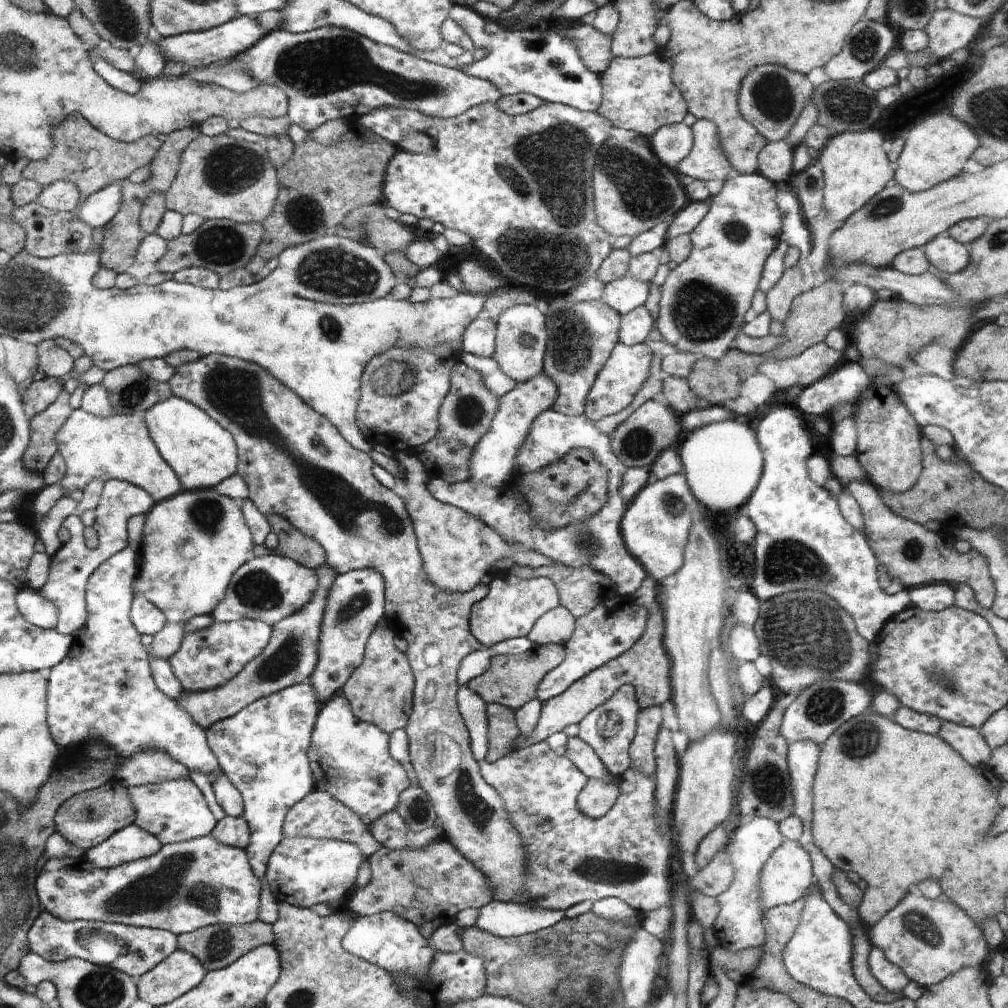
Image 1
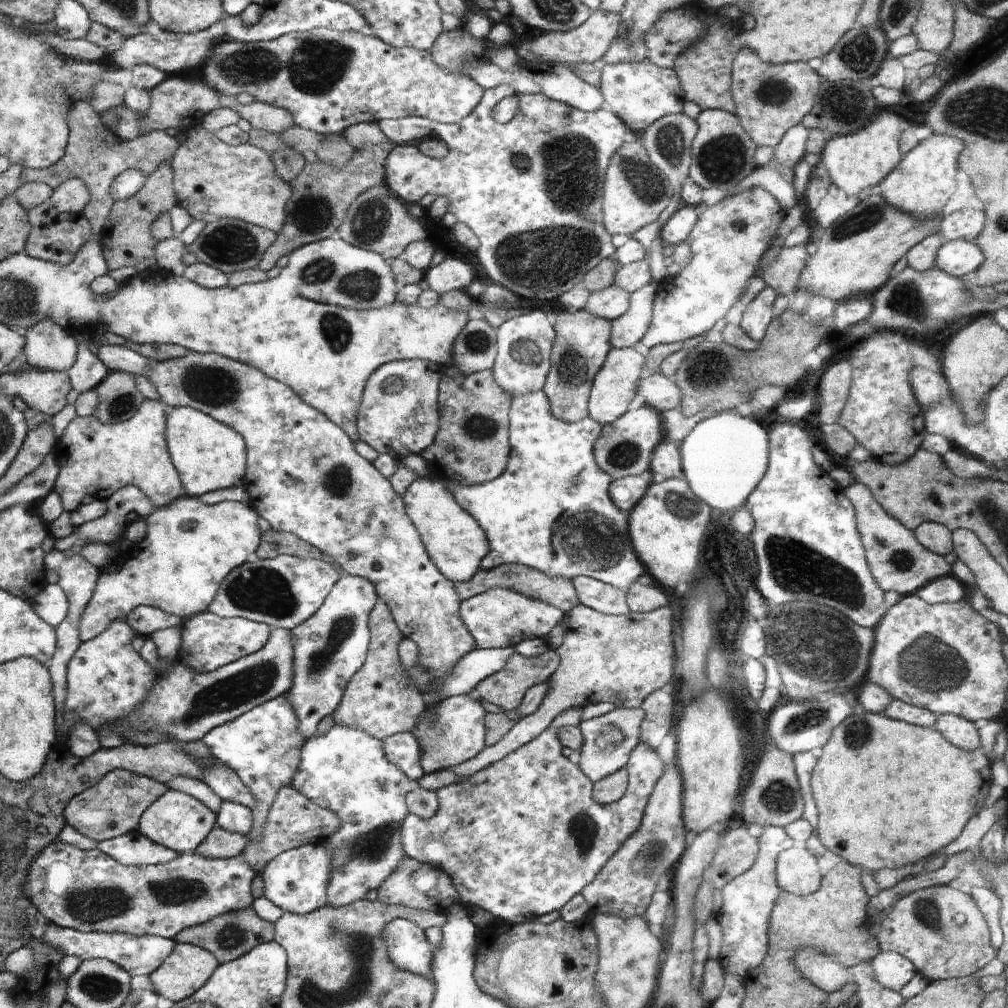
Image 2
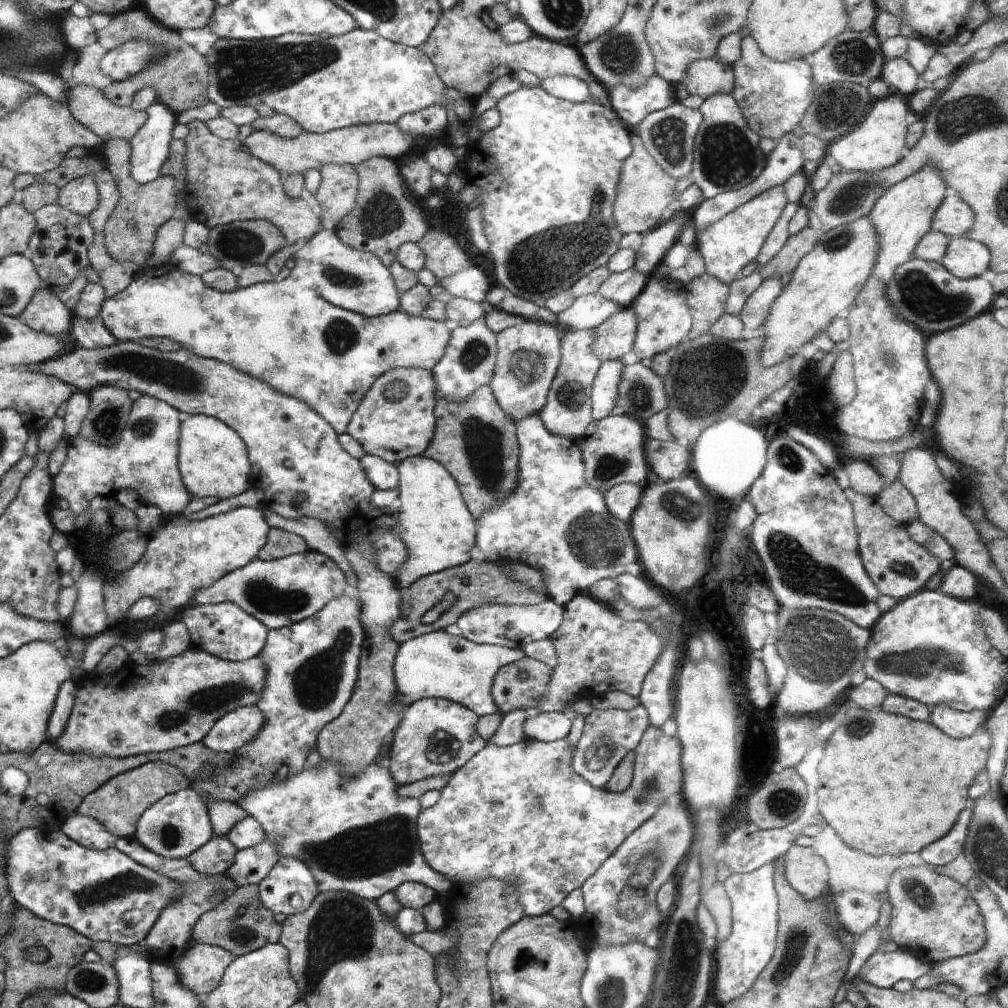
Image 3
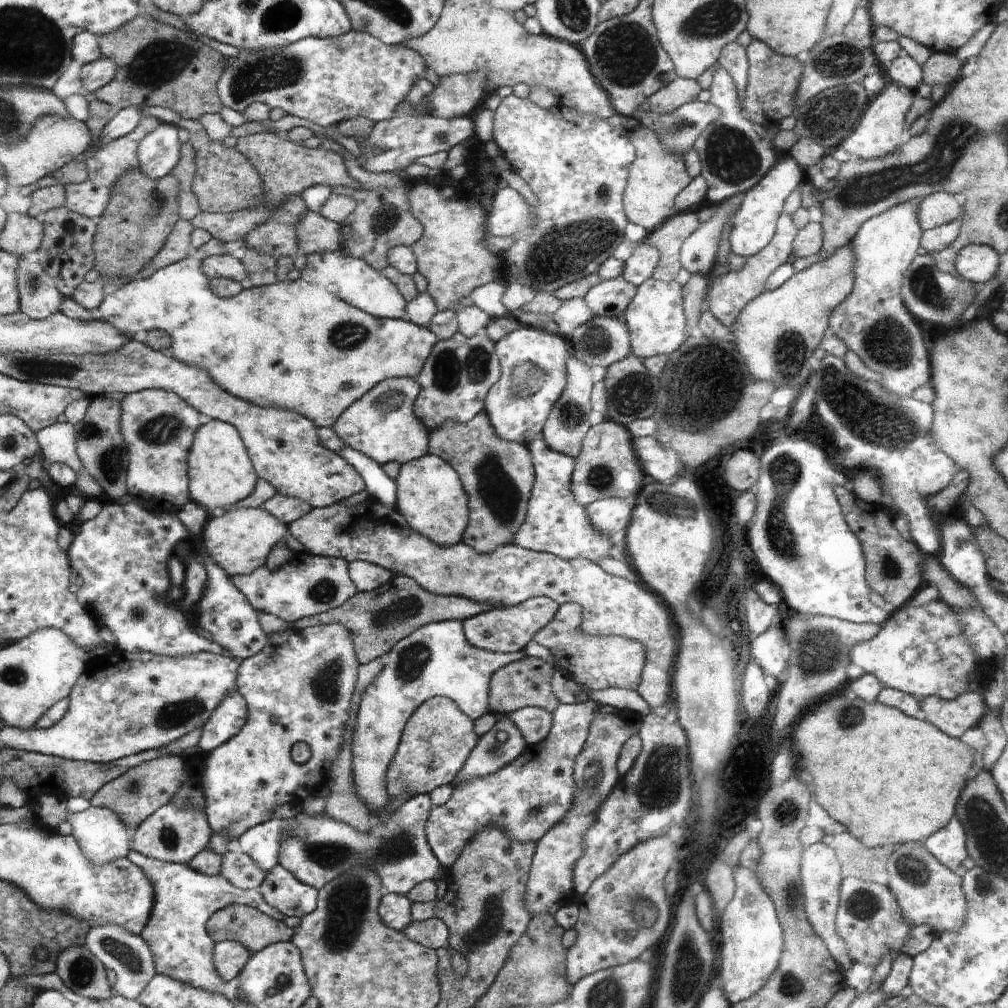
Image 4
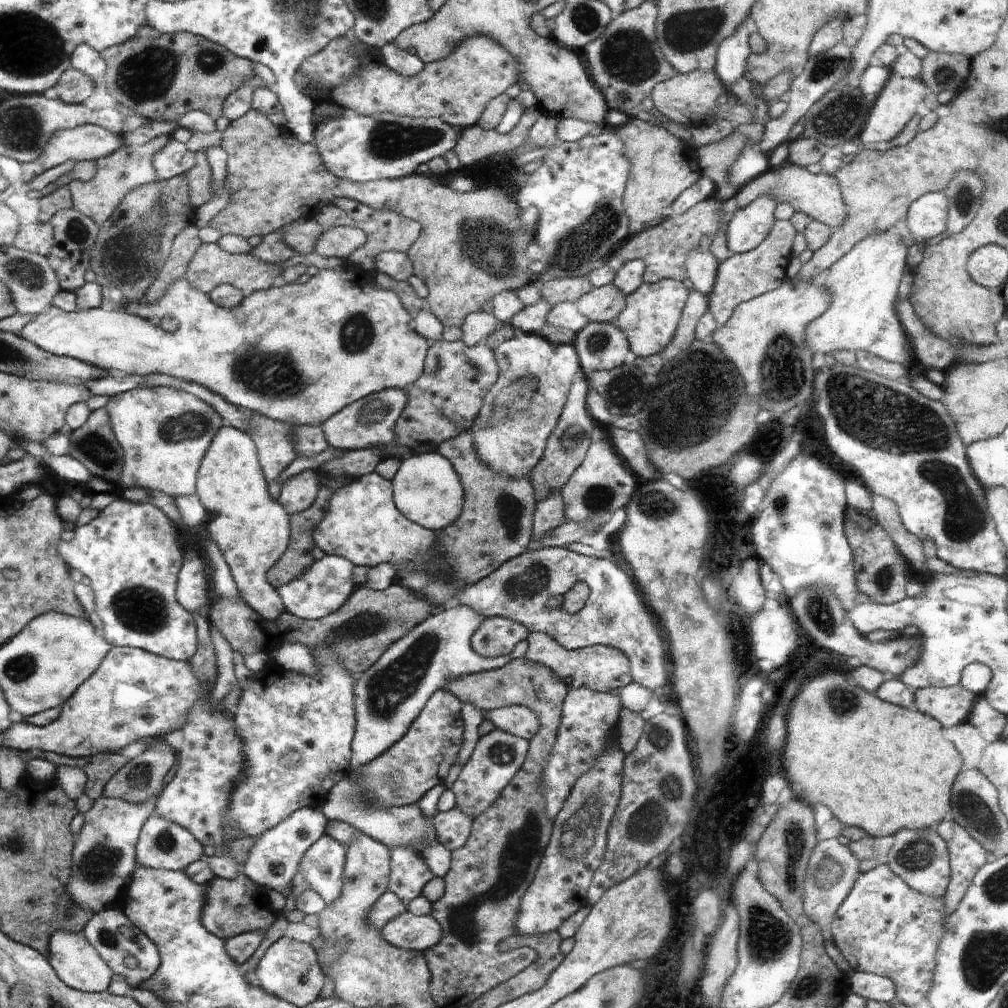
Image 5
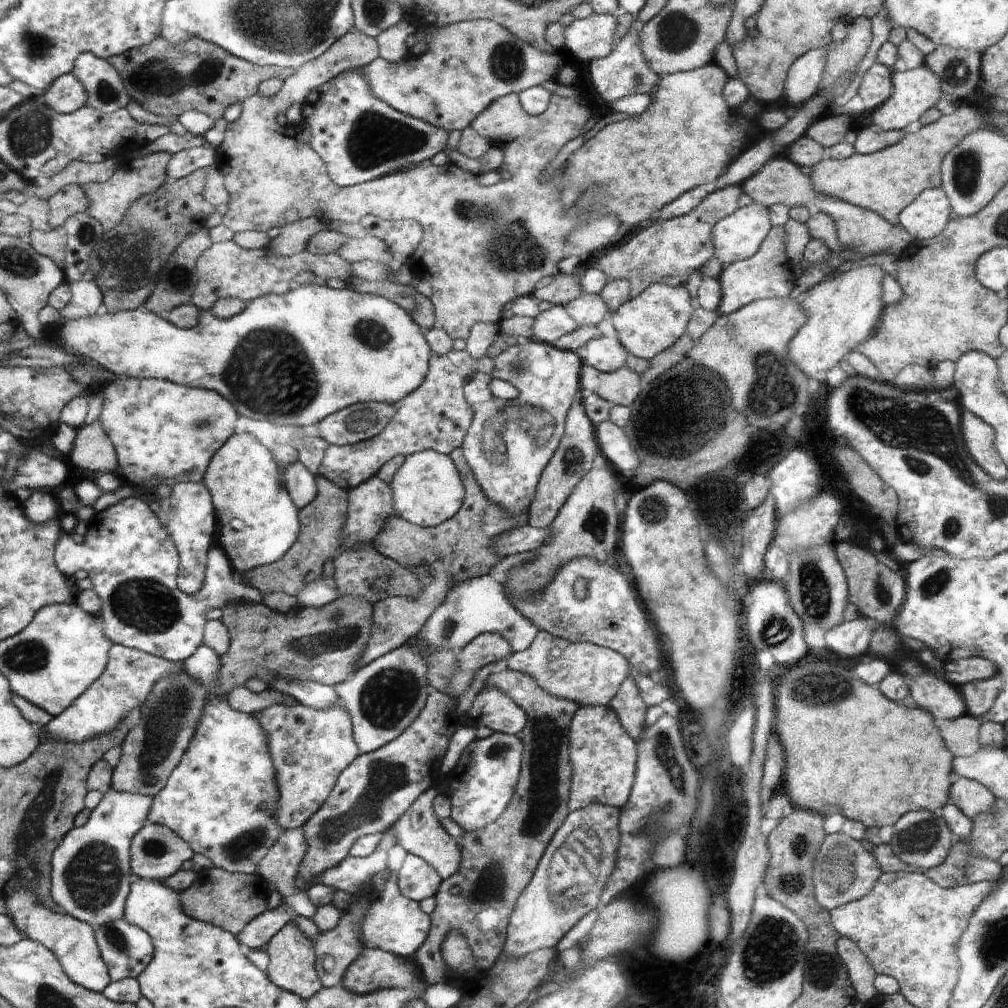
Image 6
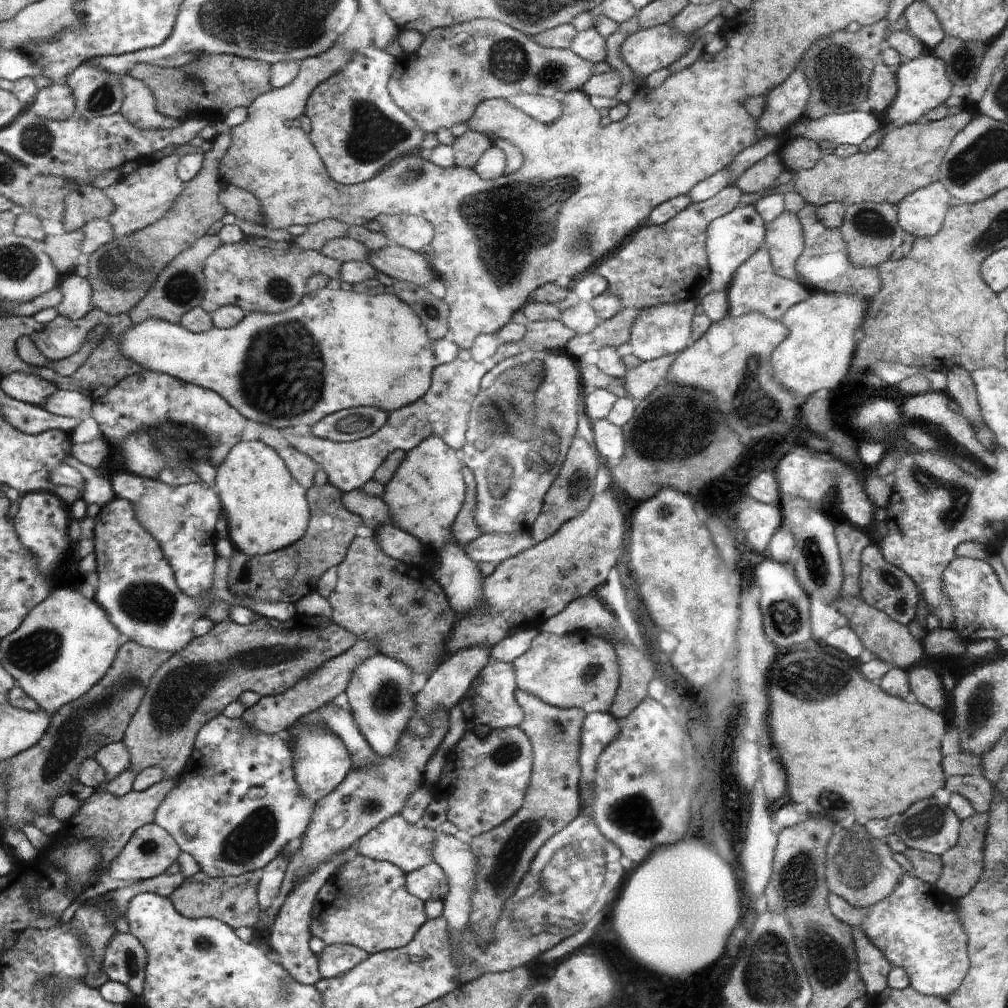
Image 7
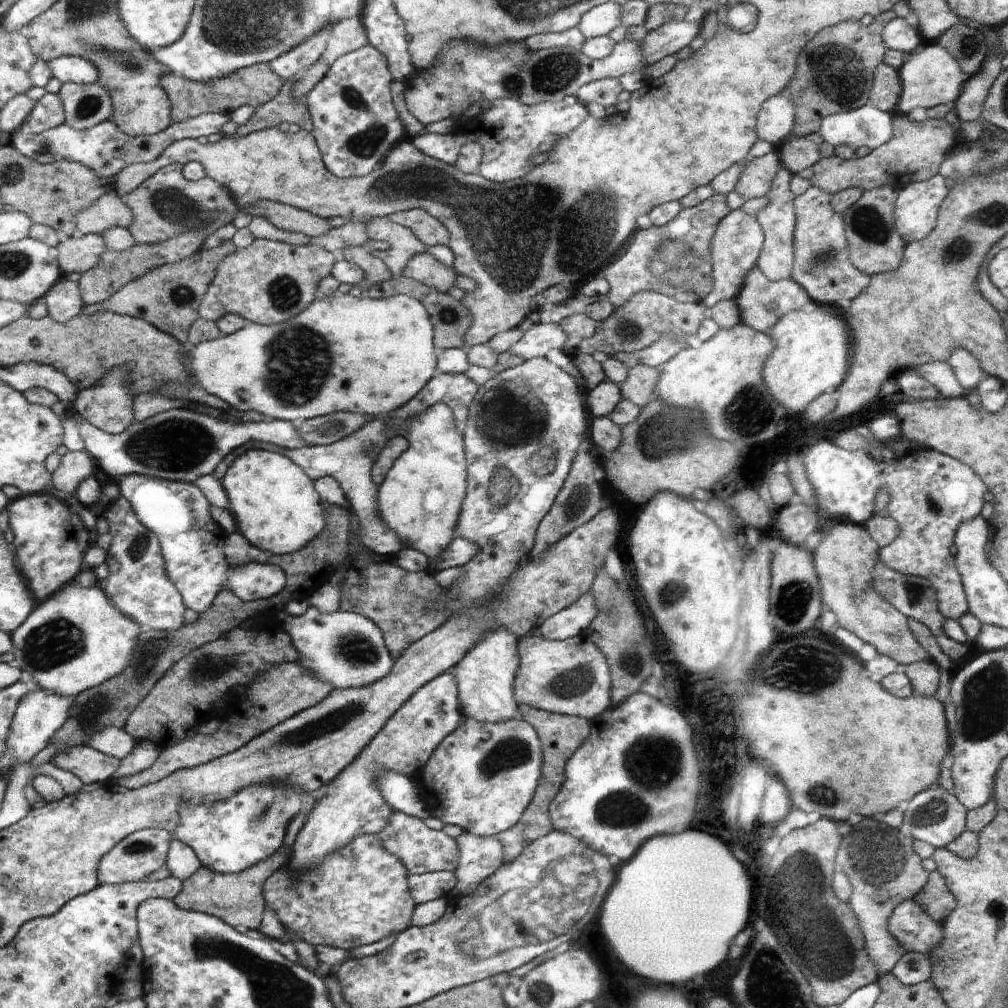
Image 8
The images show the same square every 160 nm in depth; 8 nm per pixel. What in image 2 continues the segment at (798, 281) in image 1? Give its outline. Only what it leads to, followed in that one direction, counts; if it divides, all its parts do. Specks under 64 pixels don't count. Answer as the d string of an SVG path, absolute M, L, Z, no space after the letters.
M799 244L793 247L782 247L778 257L772 262L761 277L770 288L773 288L779 295L789 298L795 291L801 268L808 260L806 244Z

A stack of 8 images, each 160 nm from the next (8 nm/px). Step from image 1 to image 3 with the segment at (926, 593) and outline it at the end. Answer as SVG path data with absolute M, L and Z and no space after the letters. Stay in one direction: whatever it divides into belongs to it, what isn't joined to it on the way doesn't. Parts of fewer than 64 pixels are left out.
M956 564L946 572L935 591L958 600L973 600L978 592L978 578L970 570Z

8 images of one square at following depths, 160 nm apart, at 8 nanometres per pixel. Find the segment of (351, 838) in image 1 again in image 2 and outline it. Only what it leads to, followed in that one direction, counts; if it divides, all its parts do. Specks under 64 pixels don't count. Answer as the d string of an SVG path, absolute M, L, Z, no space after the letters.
M286 785L280 790L280 794L274 800L274 806L269 810L264 840L248 842L243 850L243 857L254 871L257 867L267 865L273 858L288 849L295 849L308 843L318 844L327 841L327 838L335 833L339 826L340 819L336 813L319 807L302 793L294 790L290 785Z

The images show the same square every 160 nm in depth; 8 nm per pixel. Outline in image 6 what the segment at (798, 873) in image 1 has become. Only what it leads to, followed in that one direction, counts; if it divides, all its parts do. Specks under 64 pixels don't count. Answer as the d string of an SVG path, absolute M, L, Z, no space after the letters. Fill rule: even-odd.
M828 834L824 838L814 866L812 866L812 890L818 906L830 912L848 902L862 898L874 888L874 882L883 874L876 858L859 841L844 834ZM846 937L838 938L836 952L838 952L838 958L842 960L842 964L846 966L849 980L856 992L855 1001L865 1005L875 1001L879 996L872 980L877 974L874 974L874 970L866 962L866 956L860 954L858 946L854 946L854 942Z

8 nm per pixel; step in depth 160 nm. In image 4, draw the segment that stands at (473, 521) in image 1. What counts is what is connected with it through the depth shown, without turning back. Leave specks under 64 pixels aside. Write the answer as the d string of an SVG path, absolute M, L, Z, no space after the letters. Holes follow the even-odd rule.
M428 454L402 465L396 462L384 464L383 468L396 482L397 511L416 534L426 536L438 546L456 546L462 542L462 534L469 522L468 500L460 476L448 462ZM354 560L348 563L348 574L358 591L372 591L379 589L395 576L402 576L394 570L384 570L367 561Z

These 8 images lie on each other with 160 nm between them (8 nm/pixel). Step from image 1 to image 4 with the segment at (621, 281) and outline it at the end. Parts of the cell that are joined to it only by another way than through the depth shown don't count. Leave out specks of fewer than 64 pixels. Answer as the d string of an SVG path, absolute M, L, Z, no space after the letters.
M572 298L564 301L560 309L551 316L558 325L560 334L566 337L582 324L586 324L588 320L592 320L595 315L586 305L584 298Z

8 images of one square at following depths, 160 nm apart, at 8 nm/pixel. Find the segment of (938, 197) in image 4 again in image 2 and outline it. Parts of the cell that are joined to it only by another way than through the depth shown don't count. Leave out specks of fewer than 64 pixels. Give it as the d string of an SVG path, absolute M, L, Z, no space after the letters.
M962 207L944 216L937 226L938 232L943 234L946 241L964 239L974 242L982 232L984 214L980 210Z

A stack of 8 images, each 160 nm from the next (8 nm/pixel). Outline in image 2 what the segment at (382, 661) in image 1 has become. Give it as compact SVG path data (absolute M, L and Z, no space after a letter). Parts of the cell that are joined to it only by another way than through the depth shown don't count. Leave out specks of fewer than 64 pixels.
M378 596L378 602L369 618L372 642L370 642L370 662L362 665L362 674L350 683L346 698L333 712L336 725L358 728L366 731L379 741L386 740L396 733L410 733L418 715L425 709L426 695L423 695L407 678L407 672L398 660L398 644L404 634L393 619L387 604Z

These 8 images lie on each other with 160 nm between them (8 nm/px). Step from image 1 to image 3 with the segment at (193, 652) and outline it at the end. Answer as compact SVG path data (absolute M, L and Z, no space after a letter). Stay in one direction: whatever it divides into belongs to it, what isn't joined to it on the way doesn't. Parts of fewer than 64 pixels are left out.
M232 602L208 606L195 604L183 611L182 621L190 634L190 650L205 651L226 661L246 661L259 656L265 649L269 629Z

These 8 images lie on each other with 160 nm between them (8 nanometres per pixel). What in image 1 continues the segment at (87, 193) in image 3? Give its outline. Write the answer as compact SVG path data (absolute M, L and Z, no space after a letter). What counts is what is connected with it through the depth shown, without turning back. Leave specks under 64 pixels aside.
M58 181L45 187L37 201L54 212L76 212L81 205L81 191L68 181Z

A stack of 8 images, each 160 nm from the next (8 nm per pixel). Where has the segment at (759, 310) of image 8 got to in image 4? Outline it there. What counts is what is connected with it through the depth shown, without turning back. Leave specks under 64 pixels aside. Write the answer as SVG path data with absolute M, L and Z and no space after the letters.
M785 213L780 214L777 221L776 233L770 244L768 244L764 250L760 250L758 254L746 258L746 264L742 266L742 270L738 270L738 272L726 272L726 274L718 276L716 280L712 280L710 290L707 291L708 300L706 304L709 312L717 320L720 320L722 324L731 328L735 324L738 314L740 314L754 298L764 293L764 286L766 286L768 276L770 276L776 268L782 266L782 264L788 263L797 230L790 215Z

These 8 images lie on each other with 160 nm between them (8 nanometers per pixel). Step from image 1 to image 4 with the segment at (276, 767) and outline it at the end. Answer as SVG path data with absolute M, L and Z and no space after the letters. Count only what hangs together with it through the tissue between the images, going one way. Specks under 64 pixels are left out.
M237 691L229 694L203 726L197 747L204 754L210 753L241 733L248 720L249 706L245 699Z

